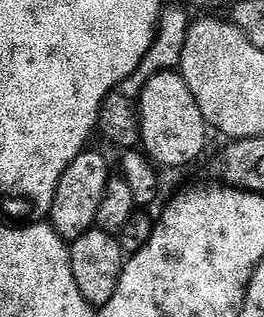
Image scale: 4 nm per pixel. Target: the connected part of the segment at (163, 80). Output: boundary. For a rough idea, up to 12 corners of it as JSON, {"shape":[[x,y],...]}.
{"shape":[[156,74],[138,97],[148,158],[188,166],[210,127],[184,75]]}

